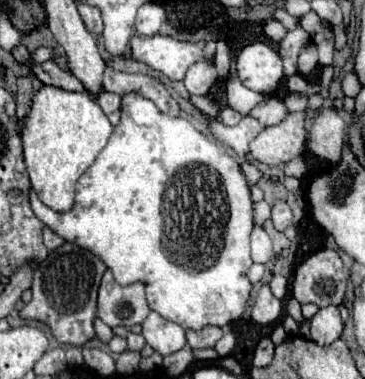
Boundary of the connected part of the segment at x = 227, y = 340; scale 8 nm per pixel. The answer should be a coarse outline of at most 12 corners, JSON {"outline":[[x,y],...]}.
{"outline":[[231,330],[215,344],[221,358],[229,356],[237,344],[237,336]]}

